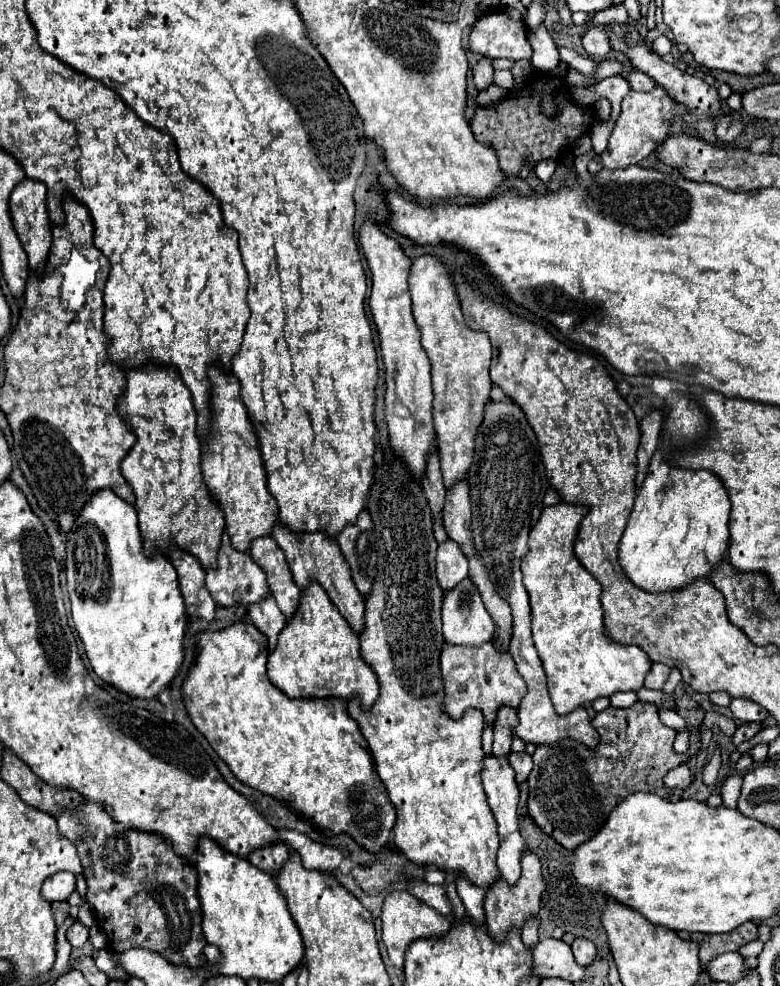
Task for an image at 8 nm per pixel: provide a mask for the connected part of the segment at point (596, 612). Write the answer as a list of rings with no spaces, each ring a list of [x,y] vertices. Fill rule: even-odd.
[[[565,501],[545,507],[537,525],[529,533],[529,551],[521,561],[523,585],[529,593],[531,601],[531,617],[533,617],[533,643],[541,657],[547,689],[553,701],[553,707],[559,715],[571,713],[575,707],[581,707],[595,697],[611,697],[617,691],[639,691],[643,687],[645,673],[651,667],[651,659],[637,645],[617,645],[617,641],[609,641],[605,637],[603,609],[599,605],[601,585],[585,571],[577,555],[573,553],[573,545],[579,533],[581,517],[585,517],[585,505],[569,505]]]

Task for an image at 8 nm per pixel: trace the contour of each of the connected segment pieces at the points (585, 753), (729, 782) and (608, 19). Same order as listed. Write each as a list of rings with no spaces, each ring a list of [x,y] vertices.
[[[637,701],[627,709],[615,709],[607,707],[605,711],[597,713],[593,719],[593,727],[599,733],[599,745],[595,749],[589,749],[573,739],[561,739],[553,745],[537,745],[533,753],[533,771],[529,773],[529,815],[535,819],[535,823],[551,835],[557,843],[561,843],[565,849],[575,851],[577,845],[589,841],[599,833],[599,829],[609,819],[609,813],[631,793],[655,793],[669,801],[679,801],[683,791],[681,789],[667,789],[663,783],[663,777],[677,765],[681,765],[687,757],[673,751],[673,739],[675,731],[665,727],[659,721],[657,707],[651,703]]]
[[[729,775],[729,777],[723,781],[723,787],[721,787],[723,805],[725,805],[725,807],[737,807],[739,791],[741,791],[741,775]]]
[[[617,3],[613,7],[609,7],[607,11],[599,11],[593,15],[593,19],[583,27],[583,33],[587,27],[593,27],[593,25],[601,25],[601,23],[613,23],[613,21],[627,21],[627,11],[623,7],[623,3]]]

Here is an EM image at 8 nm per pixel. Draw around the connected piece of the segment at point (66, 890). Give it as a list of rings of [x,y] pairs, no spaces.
[[[59,871],[45,879],[41,895],[47,901],[65,901],[75,891],[75,875],[69,871]]]

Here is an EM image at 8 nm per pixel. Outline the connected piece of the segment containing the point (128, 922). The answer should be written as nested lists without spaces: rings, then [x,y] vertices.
[[[83,799],[79,807],[59,811],[55,815],[59,833],[75,843],[77,853],[83,863],[83,875],[87,881],[87,901],[97,913],[97,923],[103,927],[109,947],[117,953],[141,947],[149,951],[157,951],[173,965],[189,965],[201,967],[207,965],[203,949],[207,945],[205,935],[201,931],[201,907],[197,899],[197,873],[193,865],[177,855],[171,845],[157,833],[143,833],[137,829],[129,829],[119,821],[113,821],[109,813],[95,801]]]

